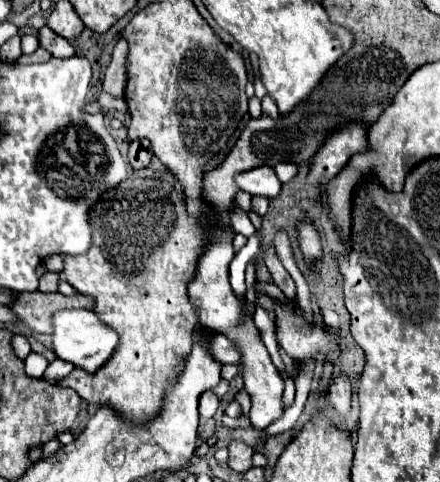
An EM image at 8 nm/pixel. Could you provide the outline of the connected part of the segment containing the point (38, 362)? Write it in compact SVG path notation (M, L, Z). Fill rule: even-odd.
M30 353L24 363L26 363L26 373L30 377L42 377L46 367L48 367L48 359L44 355L40 355L40 353Z

